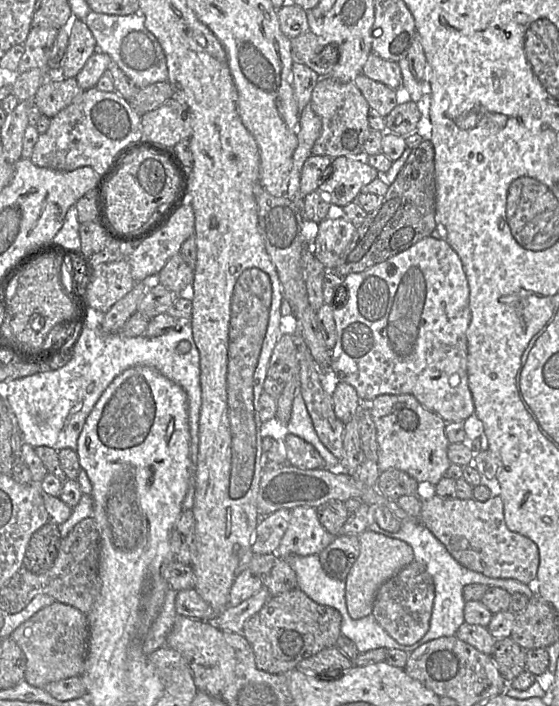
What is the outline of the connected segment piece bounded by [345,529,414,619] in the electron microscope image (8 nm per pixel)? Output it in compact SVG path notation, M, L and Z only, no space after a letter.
M369 529L359 534L360 554L345 579L345 599L349 615L361 619L372 614L380 586L402 568L414 561L412 547L405 541L390 538Z

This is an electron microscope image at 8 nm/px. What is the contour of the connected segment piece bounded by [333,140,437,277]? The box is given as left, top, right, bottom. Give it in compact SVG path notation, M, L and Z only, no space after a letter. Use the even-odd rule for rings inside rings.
M423 140L416 148L412 149L396 179L389 186L386 194L380 197L379 205L372 212L368 213L365 221L357 227L355 236L342 253L333 271L342 277L351 273L362 272L407 250L420 240L431 236L436 227L435 150L430 140Z

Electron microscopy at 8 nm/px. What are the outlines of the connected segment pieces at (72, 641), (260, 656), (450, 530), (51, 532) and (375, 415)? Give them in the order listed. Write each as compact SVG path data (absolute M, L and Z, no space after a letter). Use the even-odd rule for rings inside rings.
M58 601L42 608L16 628L10 635L26 657L24 679L32 686L45 688L59 680L81 676L89 648L87 615L79 609Z
M297 587L272 595L260 611L245 622L242 635L250 643L259 669L288 674L302 660L325 648L336 647L341 622L341 614L336 609L315 602Z
M435 494L422 500L419 520L465 568L490 578L535 584L539 566L538 547L528 537L507 528L503 501L498 494L484 502L474 498L444 499Z
M47 522L29 540L22 568L36 574L48 571L57 558L61 541L59 525Z
M383 394L369 403L369 411L377 431L379 470L398 469L418 483L436 485L451 465L448 458L449 441L445 434L446 422L435 412L424 408L410 394Z

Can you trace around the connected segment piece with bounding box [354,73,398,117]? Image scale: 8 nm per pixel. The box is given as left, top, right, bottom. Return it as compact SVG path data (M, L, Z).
M362 73L355 78L354 84L362 93L370 108L382 117L386 117L398 104L395 89L372 80Z

